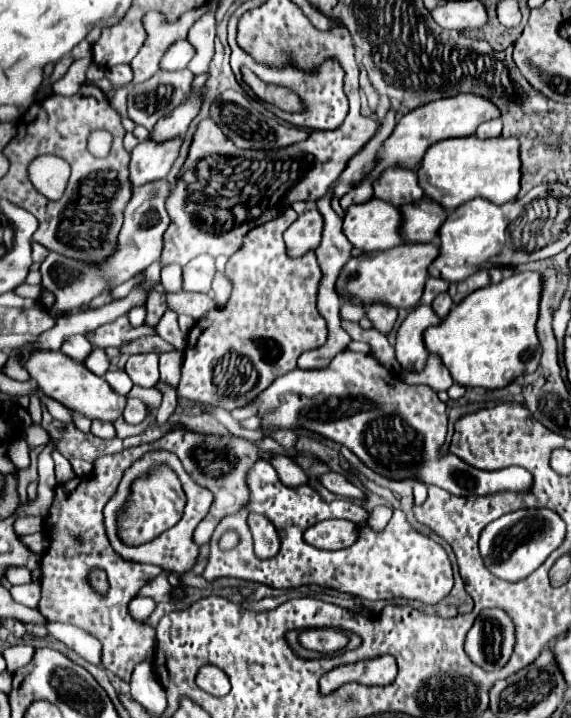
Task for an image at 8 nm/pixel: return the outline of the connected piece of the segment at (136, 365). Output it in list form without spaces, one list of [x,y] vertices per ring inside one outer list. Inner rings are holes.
[[[130,355],[126,363],[126,373],[134,381],[134,385],[151,388],[158,382],[158,355]]]

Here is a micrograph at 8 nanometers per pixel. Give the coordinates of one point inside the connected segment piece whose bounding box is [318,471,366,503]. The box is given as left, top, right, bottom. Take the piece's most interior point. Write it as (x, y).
(336, 482)

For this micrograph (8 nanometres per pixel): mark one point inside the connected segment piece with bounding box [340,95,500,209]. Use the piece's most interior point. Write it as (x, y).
(460, 116)

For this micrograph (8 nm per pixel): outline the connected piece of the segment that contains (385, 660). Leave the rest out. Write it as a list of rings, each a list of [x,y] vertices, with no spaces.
[[[390,655],[358,661],[354,665],[340,665],[322,676],[319,689],[323,695],[330,694],[342,685],[357,682],[362,685],[388,685],[396,679],[398,667]]]

